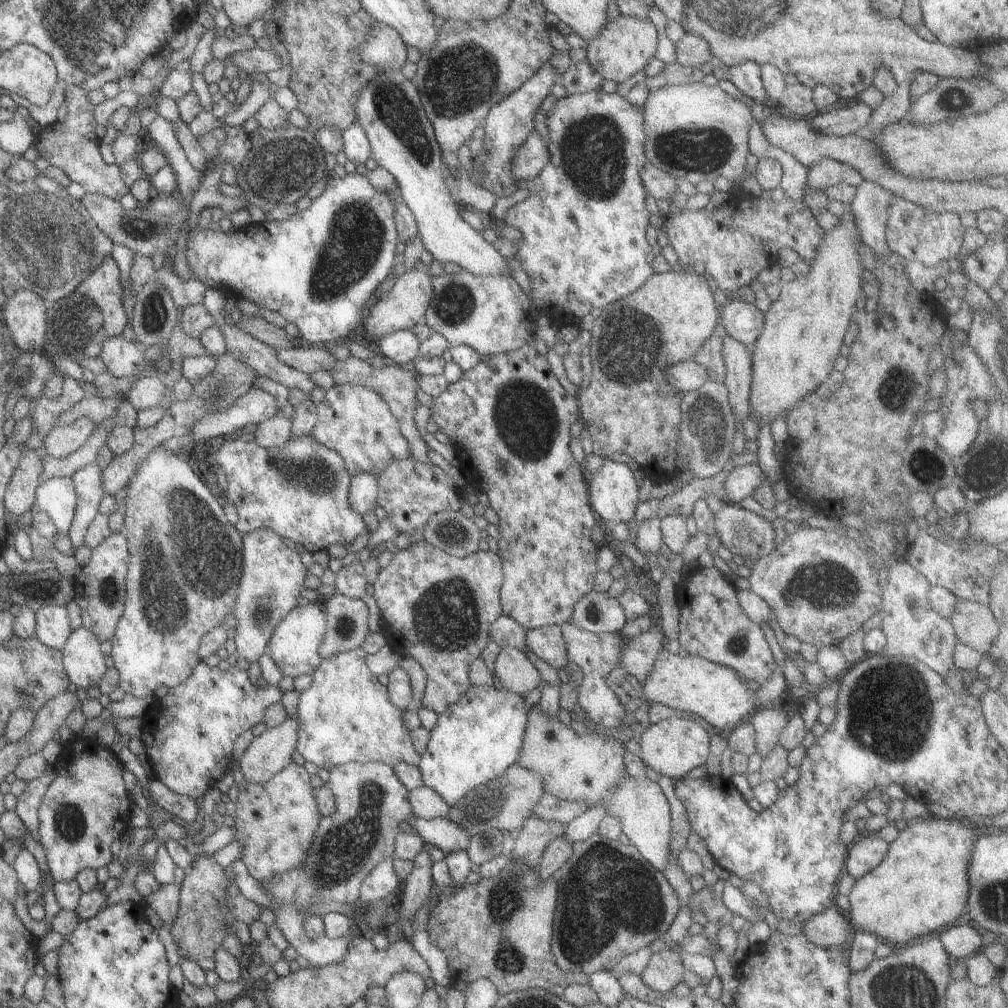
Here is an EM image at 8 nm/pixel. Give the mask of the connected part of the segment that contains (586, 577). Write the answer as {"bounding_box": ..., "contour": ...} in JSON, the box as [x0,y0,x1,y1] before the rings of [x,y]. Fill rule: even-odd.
{"bounding_box":[428,342,600,630],"contour":[[[533,342],[505,353],[481,357],[475,366],[462,371],[461,376],[453,384],[448,384],[447,388],[431,402],[431,406],[428,408],[431,411],[430,419],[437,425],[439,431],[449,438],[456,449],[463,450],[467,454],[467,468],[469,468],[467,476],[471,476],[471,482],[475,484],[477,490],[485,492],[487,499],[489,499],[489,507],[499,517],[499,524],[492,532],[497,539],[496,554],[501,560],[502,582],[498,593],[501,613],[510,617],[525,630],[544,625],[568,623],[573,613],[573,606],[579,601],[579,598],[592,591],[594,575],[599,571],[594,564],[599,546],[591,542],[590,535],[593,526],[600,521],[597,520],[596,515],[589,507],[585,469],[573,460],[568,446],[568,442],[571,440],[568,431],[575,422],[579,422],[575,398],[568,395],[558,384],[550,371],[545,356],[540,353],[540,347]]]}

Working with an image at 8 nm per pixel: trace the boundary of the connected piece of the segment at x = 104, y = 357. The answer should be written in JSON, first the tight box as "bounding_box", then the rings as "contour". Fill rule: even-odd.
{"bounding_box":[98,335,150,377],"contour":[[[112,335],[103,340],[98,357],[113,377],[135,375],[150,365],[144,360],[142,348],[121,335]]]}

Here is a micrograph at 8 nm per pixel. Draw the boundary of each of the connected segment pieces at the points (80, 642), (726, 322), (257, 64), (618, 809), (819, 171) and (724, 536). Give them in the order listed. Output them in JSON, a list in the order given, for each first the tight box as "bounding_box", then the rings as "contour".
[{"bounding_box":[61,627,107,689],"contour":[[[77,627],[71,629],[71,634],[61,647],[61,662],[65,676],[77,689],[95,686],[107,670],[99,644],[89,630]]]},{"bounding_box":[719,300,763,347],"contour":[[[729,300],[719,314],[719,322],[727,336],[750,347],[760,334],[763,320],[763,313],[739,300]]]},{"bounding_box":[225,46,283,75],"contour":[[[257,46],[231,54],[225,58],[225,64],[228,58],[237,66],[237,69],[243,70],[247,75],[276,71],[283,65],[283,62],[276,56],[273,50],[262,50]]]},{"bounding_box":[516,706,670,869],"contour":[[[536,706],[527,710],[527,721],[524,729],[522,744],[518,751],[516,765],[532,771],[543,780],[543,791],[559,799],[579,800],[587,804],[587,808],[601,804],[605,816],[616,817],[622,825],[622,833],[629,839],[638,854],[648,865],[661,869],[668,858],[668,837],[670,830],[670,815],[668,803],[655,782],[646,777],[629,777],[623,765],[624,743],[609,734],[607,738],[598,738],[593,734],[577,735],[569,728],[558,722],[556,718],[546,718]]]},{"bounding_box":[806,159,863,192],"contour":[[[832,159],[812,163],[807,168],[806,185],[821,192],[836,183],[857,187],[863,181],[851,166]]]},{"bounding_box":[713,502,775,560],"contour":[[[723,502],[714,514],[713,530],[728,551],[741,550],[753,560],[767,555],[775,546],[774,530],[766,519],[737,503]]]}]

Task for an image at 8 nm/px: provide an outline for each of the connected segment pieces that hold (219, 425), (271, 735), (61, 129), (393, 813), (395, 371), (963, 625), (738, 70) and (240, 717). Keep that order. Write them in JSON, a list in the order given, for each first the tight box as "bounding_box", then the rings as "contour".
[{"bounding_box":[185,387,279,442],"contour":[[[251,387],[228,409],[221,413],[205,415],[199,423],[193,426],[185,441],[203,442],[203,440],[218,436],[224,438],[235,436],[246,424],[257,425],[276,413],[279,413],[279,410],[275,398],[263,390]]]},{"bounding_box":[239,716,298,783],"contour":[[[287,716],[279,725],[266,727],[255,736],[239,758],[242,778],[249,783],[263,783],[290,764],[298,727],[297,718]]]},{"bounding_box":[33,85,129,201],"contour":[[[68,85],[63,89],[62,105],[67,107],[63,120],[50,126],[40,128],[33,140],[33,148],[47,164],[57,167],[70,182],[81,185],[84,193],[94,193],[110,200],[117,201],[129,193],[120,178],[120,171],[115,165],[107,165],[101,159],[95,135],[94,106],[89,102],[87,92],[76,85]]]},{"bounding_box":[263,761,413,967],"contour":[[[378,761],[367,763],[346,763],[335,766],[329,771],[329,780],[324,786],[332,793],[335,811],[329,817],[321,817],[315,828],[312,844],[305,858],[304,864],[299,869],[289,870],[287,873],[273,878],[263,888],[271,894],[272,900],[280,905],[275,915],[274,926],[281,932],[287,945],[295,950],[297,956],[307,961],[309,967],[319,967],[341,962],[346,956],[349,941],[341,936],[335,939],[328,939],[321,936],[309,939],[302,930],[303,920],[307,914],[304,911],[309,904],[315,903],[320,911],[318,917],[328,914],[328,909],[323,908],[323,903],[330,901],[356,906],[360,883],[371,868],[385,857],[391,857],[395,834],[398,832],[398,824],[409,817],[413,817],[406,795],[408,791],[399,783],[394,776],[391,766]]]},{"bounding_box":[327,356,429,462],"contour":[[[349,356],[345,359],[336,360],[335,365],[327,372],[331,375],[335,383],[358,385],[375,392],[384,403],[385,409],[395,418],[398,425],[398,432],[407,442],[409,457],[418,462],[429,462],[426,456],[428,448],[415,426],[415,420],[413,420],[415,408],[419,406],[416,400],[418,382],[415,372],[409,366],[386,363],[381,368],[373,368],[365,360]]]},{"bounding_box":[945,597,998,655],"contour":[[[955,597],[953,611],[945,619],[952,627],[956,640],[981,655],[989,651],[998,636],[989,608],[976,601]]]},{"bounding_box":[712,61,766,104],"contour":[[[746,61],[737,65],[724,65],[722,68],[713,67],[712,72],[717,81],[729,81],[743,96],[751,98],[756,103],[761,104],[766,98],[759,79],[759,65],[755,62]]]},{"bounding_box":[138,661,282,798],"contour":[[[199,661],[187,680],[168,688],[161,699],[149,705],[149,719],[145,714],[140,718],[141,732],[138,737],[150,763],[152,778],[175,794],[199,798],[229,772],[235,739],[259,723],[262,713],[280,700],[282,692],[276,685],[267,683],[266,686],[258,684],[252,687],[247,672],[239,670],[237,665],[222,671]]]}]

